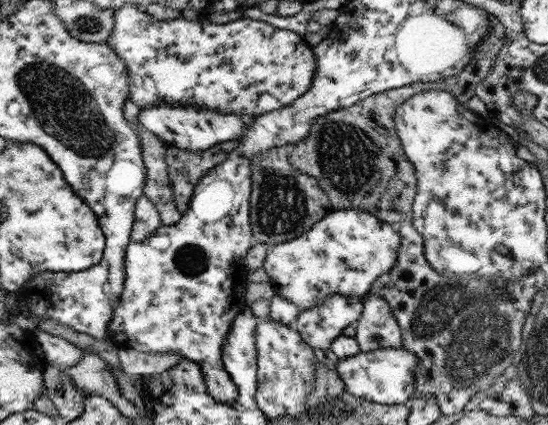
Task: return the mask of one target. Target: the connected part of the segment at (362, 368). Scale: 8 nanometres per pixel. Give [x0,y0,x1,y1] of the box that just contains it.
[337,345,419,405]

